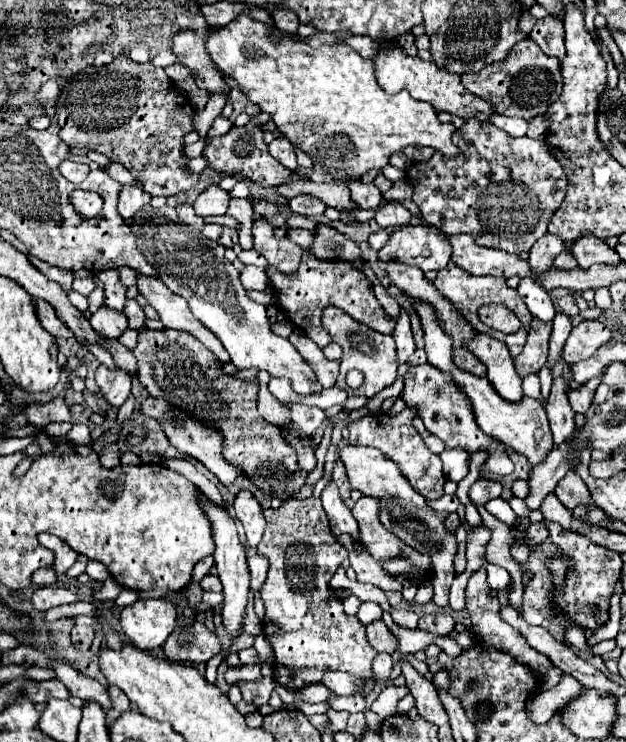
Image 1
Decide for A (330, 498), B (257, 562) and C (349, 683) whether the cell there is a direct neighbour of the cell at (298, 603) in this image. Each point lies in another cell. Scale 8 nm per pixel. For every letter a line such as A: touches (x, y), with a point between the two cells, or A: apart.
A: touches (326, 514)
B: touches (268, 566)
C: touches (347, 673)

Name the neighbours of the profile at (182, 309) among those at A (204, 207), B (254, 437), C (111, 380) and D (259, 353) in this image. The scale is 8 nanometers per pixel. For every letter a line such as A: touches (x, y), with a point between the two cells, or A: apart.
A: apart
B: touches (199, 341)
C: apart
D: touches (196, 317)

